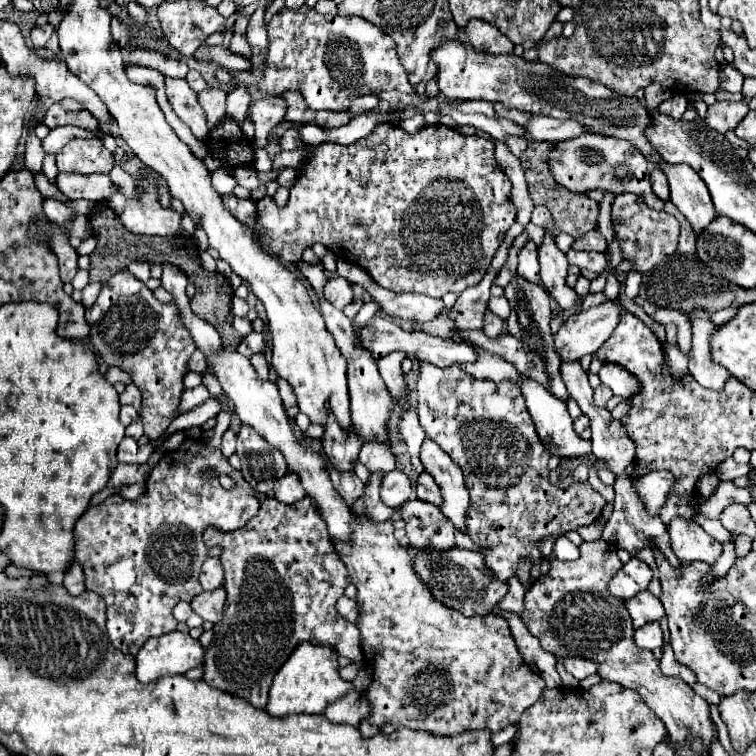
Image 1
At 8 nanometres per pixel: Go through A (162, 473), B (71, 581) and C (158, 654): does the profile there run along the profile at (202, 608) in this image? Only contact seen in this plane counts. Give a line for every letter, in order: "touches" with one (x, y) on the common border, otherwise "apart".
A: touches (195, 595)
B: apart
C: apart

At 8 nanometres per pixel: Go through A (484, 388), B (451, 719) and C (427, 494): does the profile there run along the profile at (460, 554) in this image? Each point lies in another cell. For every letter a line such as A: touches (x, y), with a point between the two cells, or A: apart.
A: touches (490, 571)
B: touches (435, 597)
C: apart

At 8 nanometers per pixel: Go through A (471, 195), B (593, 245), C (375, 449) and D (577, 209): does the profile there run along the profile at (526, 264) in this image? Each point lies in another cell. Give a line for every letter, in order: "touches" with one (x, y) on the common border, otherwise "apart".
A: apart
B: apart
C: apart
D: apart

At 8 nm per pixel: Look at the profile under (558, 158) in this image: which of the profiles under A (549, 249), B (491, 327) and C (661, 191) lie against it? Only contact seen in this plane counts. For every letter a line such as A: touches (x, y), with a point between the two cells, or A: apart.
A: apart
B: apart
C: touches (652, 188)

